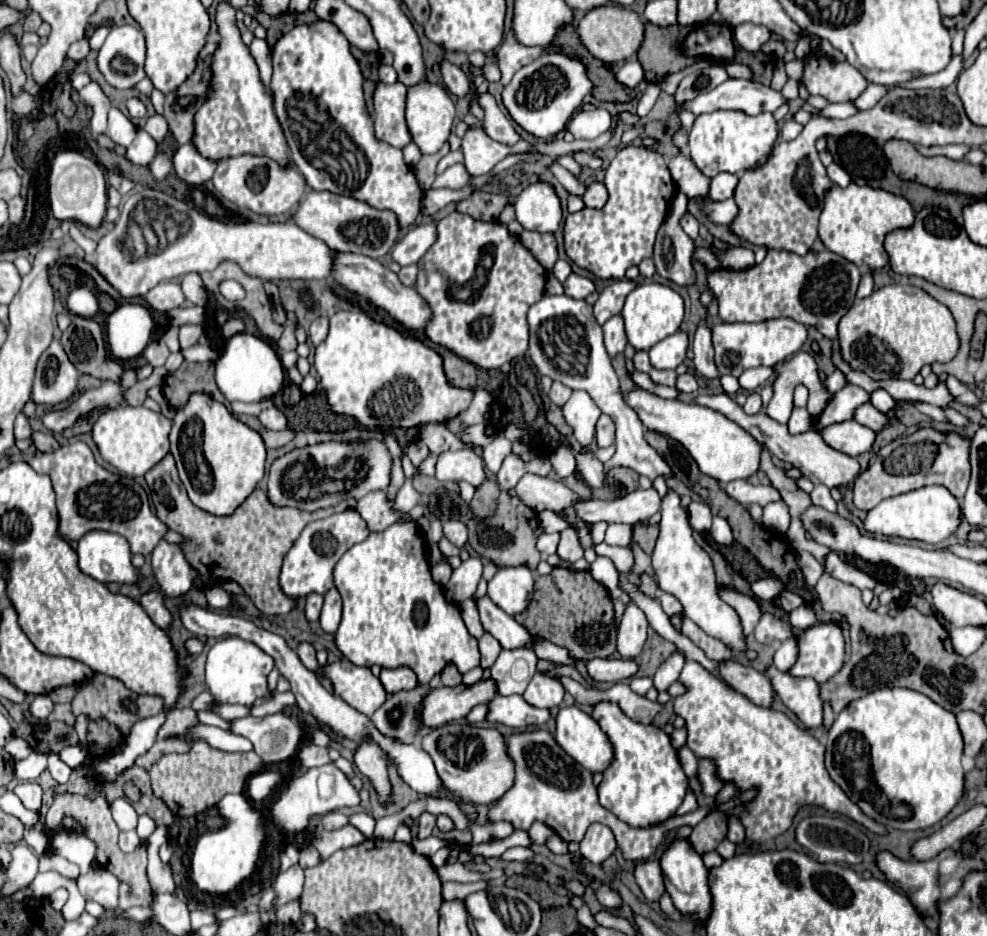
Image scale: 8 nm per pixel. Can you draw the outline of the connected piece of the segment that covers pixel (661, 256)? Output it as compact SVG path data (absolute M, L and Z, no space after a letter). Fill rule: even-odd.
M683 193L675 195L669 207L669 215L657 233L653 255L657 273L679 287L689 287L697 279L693 271L693 251L697 245L679 225L679 219L683 217L685 209L687 197Z

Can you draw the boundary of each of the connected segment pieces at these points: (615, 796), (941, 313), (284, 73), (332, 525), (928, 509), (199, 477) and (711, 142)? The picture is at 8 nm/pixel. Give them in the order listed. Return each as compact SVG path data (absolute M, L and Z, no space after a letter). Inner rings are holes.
M597 703L593 719L609 735L615 747L615 761L603 773L599 785L599 803L631 827L649 827L669 819L681 805L687 789L687 777L669 735L655 725L631 721L611 703Z
M885 285L877 291L873 291L869 297L857 301L839 321L839 353L841 359L849 363L851 369L867 373L871 379L913 379L923 365L931 365L935 361L951 361L959 349L959 337L955 333L955 319L951 317L951 311L933 299L929 293L923 293L923 289L913 285Z
M319 21L315 25L299 25L293 31L285 33L273 47L271 93L275 99L275 113L285 131L291 159L307 185L315 191L331 191L367 201L375 209L391 209L399 213L401 229L407 229L421 213L423 191L419 189L411 167L403 161L401 149L387 143L383 145L375 137L373 121L369 117L361 85L363 75L359 63L349 51L349 41L335 29L335 25L327 21Z
M347 509L343 513L335 513L331 517L319 519L309 523L297 543L291 547L283 561L283 571L281 571L281 587L291 599L299 599L309 593L327 593L333 587L333 567L337 561L343 557L347 549L353 545L365 541L369 535L367 523L359 517L355 509Z
M929 485L929 487L915 489L911 493L883 499L877 507L873 507L867 513L867 519L863 523L867 533L919 539L925 543L941 543L947 537L951 537L961 525L961 509L959 509L959 499L947 487Z
M191 393L185 407L177 411L171 429L171 455L189 477L185 489L193 505L213 515L231 515L265 475L265 443L261 435L233 417L233 413L223 403L215 401L207 393Z
M713 111L699 115L689 131L689 151L697 169L715 177L721 171L739 173L747 167L757 167L767 159L777 139L777 123L771 113L761 115L745 115L743 111Z

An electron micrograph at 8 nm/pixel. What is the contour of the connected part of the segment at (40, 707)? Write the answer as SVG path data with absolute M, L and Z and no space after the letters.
M37 695L37 699L31 703L31 713L37 719L45 719L53 711L53 701L47 695Z

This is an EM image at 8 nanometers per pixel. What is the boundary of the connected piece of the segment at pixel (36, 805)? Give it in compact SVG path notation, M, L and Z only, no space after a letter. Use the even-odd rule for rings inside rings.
M27 781L27 783L19 783L13 793L21 799L21 803L27 807L27 809L33 809L33 811L39 811L41 809L41 787L33 781Z

